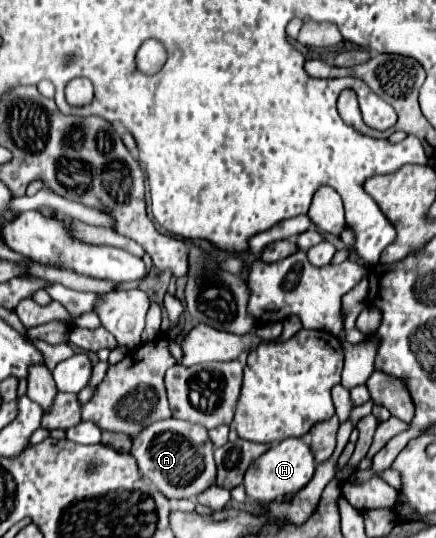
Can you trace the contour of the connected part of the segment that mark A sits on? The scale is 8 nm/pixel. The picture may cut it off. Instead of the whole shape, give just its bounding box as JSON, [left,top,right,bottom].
[131,418,217,500]

